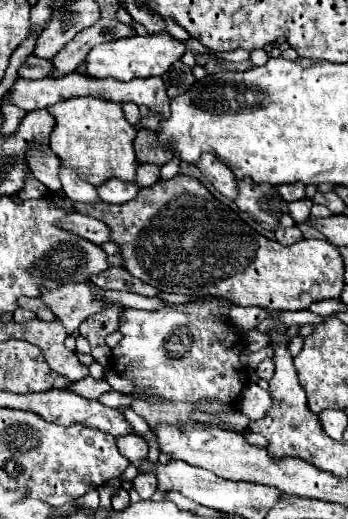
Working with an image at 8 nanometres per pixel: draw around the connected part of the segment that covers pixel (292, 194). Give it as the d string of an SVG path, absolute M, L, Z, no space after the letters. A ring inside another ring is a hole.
M283 184L277 190L285 202L295 202L295 200L305 198L305 186L303 184Z

